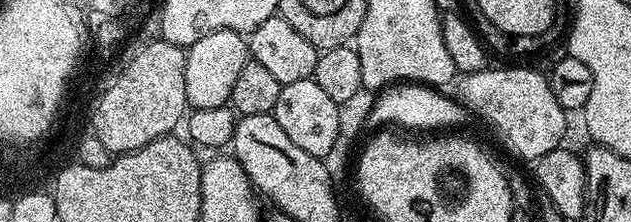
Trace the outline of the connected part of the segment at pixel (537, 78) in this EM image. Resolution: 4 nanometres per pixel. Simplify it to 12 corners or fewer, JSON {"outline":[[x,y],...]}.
{"outline":[[528,66],[459,79],[459,97],[516,154],[557,149],[569,115]]}

